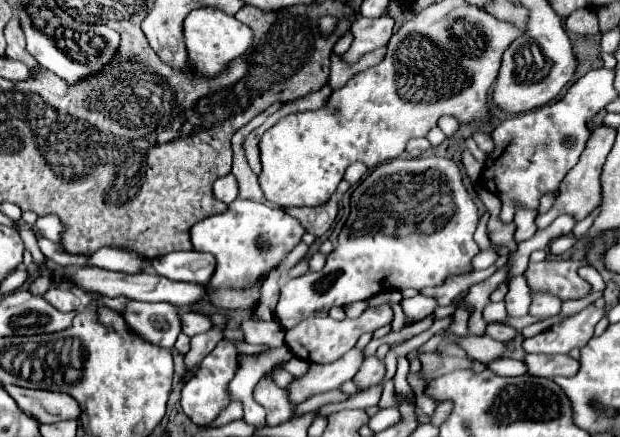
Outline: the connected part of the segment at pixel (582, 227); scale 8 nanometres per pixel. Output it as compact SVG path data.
M597 208L597 210L595 210L591 216L587 216L585 220L577 222L577 224L573 226L573 236L575 236L575 238L581 238L581 236L583 236L583 234L589 230L589 226L593 224L593 220L595 220L595 216L597 216L597 214L599 214L599 208Z

